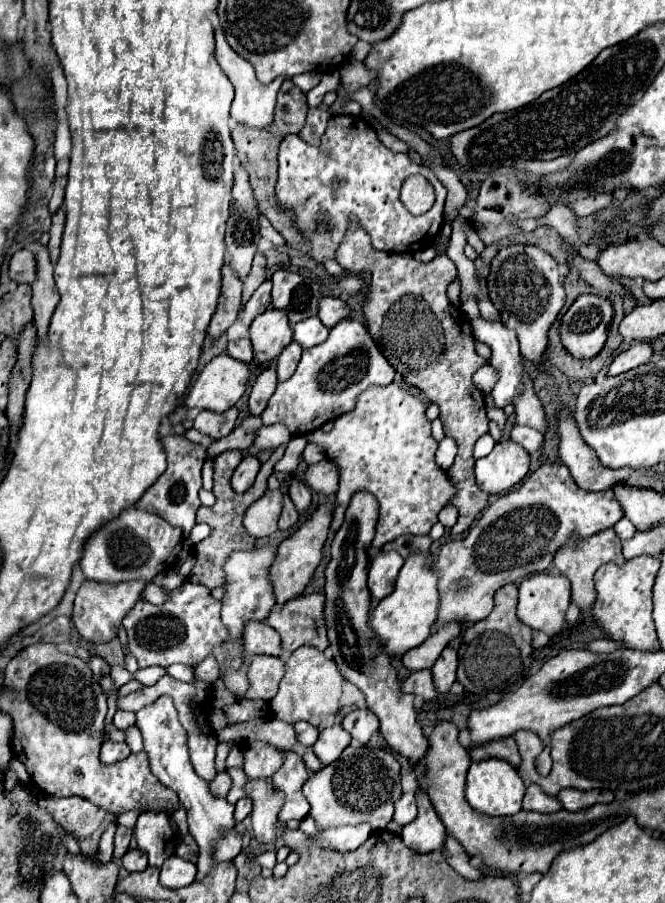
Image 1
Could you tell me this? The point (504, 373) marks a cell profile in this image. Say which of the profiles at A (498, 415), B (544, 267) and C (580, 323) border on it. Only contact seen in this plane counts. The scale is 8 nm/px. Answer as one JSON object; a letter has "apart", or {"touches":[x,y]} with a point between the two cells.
{"A":{"touches":[493,403]},"B":{"touches":[516,337]},"C":"apart"}

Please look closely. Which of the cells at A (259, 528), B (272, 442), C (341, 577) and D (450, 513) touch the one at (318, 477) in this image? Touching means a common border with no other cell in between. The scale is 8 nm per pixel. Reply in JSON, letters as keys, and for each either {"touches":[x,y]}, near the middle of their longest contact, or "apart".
{"A":"apart","B":"apart","C":"apart","D":"apart"}

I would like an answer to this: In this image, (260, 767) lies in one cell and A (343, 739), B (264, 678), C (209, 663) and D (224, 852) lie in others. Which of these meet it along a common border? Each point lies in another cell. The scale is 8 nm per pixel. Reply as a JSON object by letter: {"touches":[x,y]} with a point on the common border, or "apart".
{"A":"apart","B":"apart","C":"apart","D":"apart"}

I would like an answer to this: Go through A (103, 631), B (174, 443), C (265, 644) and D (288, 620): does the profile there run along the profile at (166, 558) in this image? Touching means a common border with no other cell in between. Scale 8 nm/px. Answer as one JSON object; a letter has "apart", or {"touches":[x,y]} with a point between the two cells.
{"A":{"touches":[111,583]},"B":{"touches":[164,519]},"C":"apart","D":"apart"}

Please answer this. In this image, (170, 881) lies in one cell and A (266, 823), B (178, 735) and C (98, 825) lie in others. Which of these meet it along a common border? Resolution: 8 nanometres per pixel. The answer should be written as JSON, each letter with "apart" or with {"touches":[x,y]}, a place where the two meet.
{"A":"apart","B":{"touches":[196,871]},"C":"apart"}

